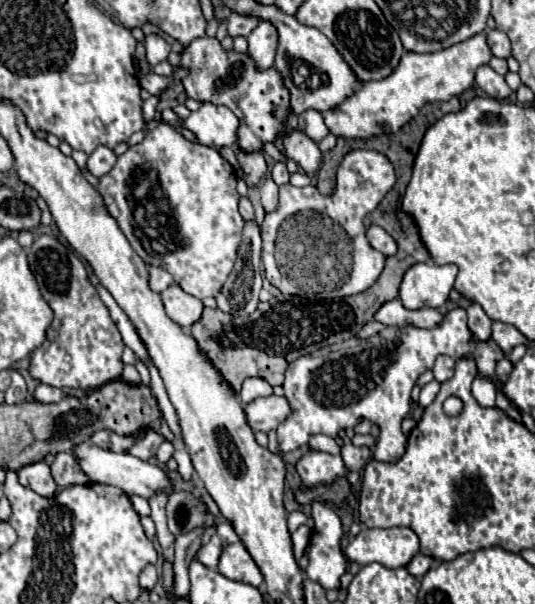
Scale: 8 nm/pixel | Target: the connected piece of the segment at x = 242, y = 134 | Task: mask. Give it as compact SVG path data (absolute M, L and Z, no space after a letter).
M198 38L192 40L190 46L182 52L182 66L190 70L188 78L184 78L184 88L188 98L212 104L228 106L240 118L238 130L238 146L242 150L260 150L264 142L274 142L278 134L284 130L286 116L290 114L290 94L282 88L282 78L274 68L266 72L258 72L254 62L246 54L224 52L216 38Z

